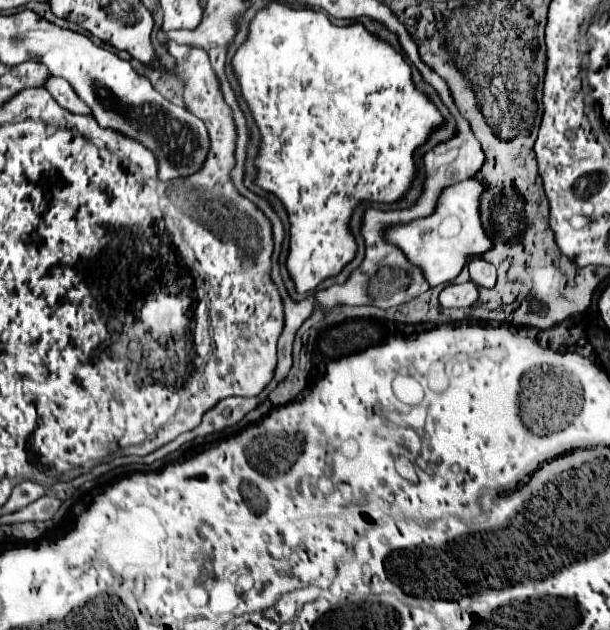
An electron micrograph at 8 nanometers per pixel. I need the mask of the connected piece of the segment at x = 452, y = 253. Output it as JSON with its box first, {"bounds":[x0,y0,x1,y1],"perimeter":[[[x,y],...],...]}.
{"bounds":[386,180,494,286],"perimeter":[[[478,180],[460,182],[442,192],[438,200],[438,208],[432,216],[414,220],[410,224],[388,228],[386,240],[402,248],[406,258],[422,268],[426,280],[430,280],[430,286],[452,282],[462,272],[470,256],[482,256],[482,252],[486,254],[494,246],[494,240],[490,240],[480,220],[482,192],[484,192],[484,184]]]}

